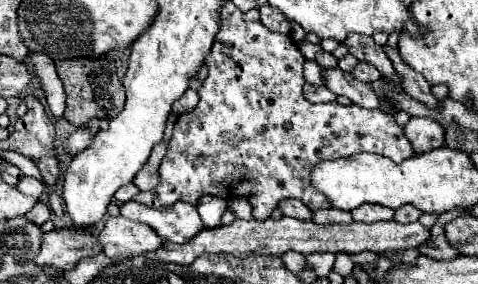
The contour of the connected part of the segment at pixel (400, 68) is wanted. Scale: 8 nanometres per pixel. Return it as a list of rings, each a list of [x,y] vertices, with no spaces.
[[[388,44],[382,46],[382,50],[386,52],[386,56],[392,60],[394,68],[396,68],[396,74],[400,76],[400,84],[402,84],[402,90],[406,94],[410,94],[412,98],[424,102],[426,106],[434,108],[438,106],[438,100],[430,94],[430,84],[422,78],[422,74],[418,74],[416,70],[412,70],[410,66],[406,66],[406,62],[402,60],[398,48],[390,48]]]

